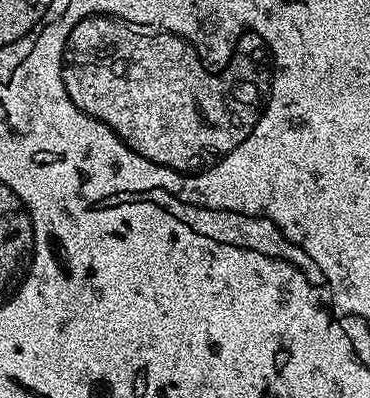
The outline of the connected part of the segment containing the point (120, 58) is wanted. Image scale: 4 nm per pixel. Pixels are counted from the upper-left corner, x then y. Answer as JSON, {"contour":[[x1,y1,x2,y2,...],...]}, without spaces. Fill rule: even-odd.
{"contour":[[83,22,83,26,75,30,75,38,71,38,71,50,67,50,67,42,63,42,67,78,59,78,59,86,63,86,67,102,71,102,83,118,91,118,91,122,95,122,95,114,107,118,107,122,127,138,127,142,123,142,127,154,143,150,147,158,159,158,159,162,171,162,171,166,203,166,203,162,219,158,223,150,231,150,231,146,251,130,251,114,247,114,247,118,231,118,235,106,227,106,227,90,219,94,219,82,211,82,211,78,199,70,195,54,191,54,196,44,195,38,187,38,187,34,179,34,179,30,175,30,175,38,139,38,139,34,123,30,123,26,111,26,111,22],[219,110,223,110,223,118,215,118]]}

